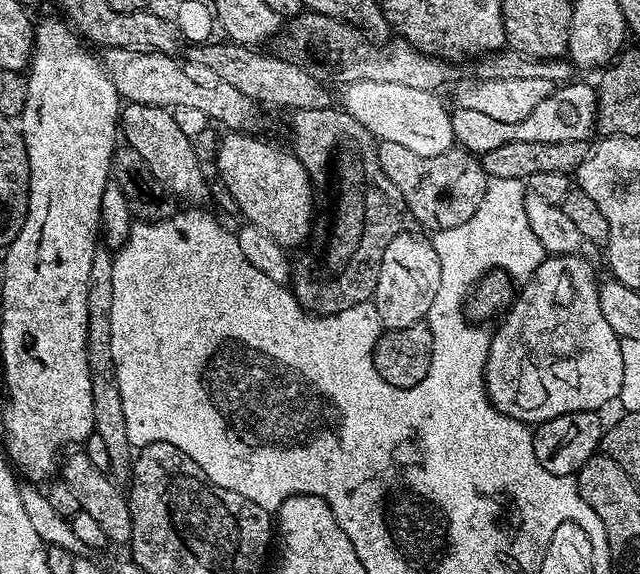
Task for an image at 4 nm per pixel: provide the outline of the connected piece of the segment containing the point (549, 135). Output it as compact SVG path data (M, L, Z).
M572 80L560 85L547 99L542 100L525 120L520 123L505 124L492 117L485 116L484 113L477 112L476 109L455 108L450 111L451 123L453 124L453 136L456 143L470 154L482 156L485 152L493 152L493 148L501 148L501 144L513 144L513 140L538 140L540 144L565 144L567 140L581 140L587 142L590 134L596 133L595 124L595 103L597 101L597 90L594 85L586 86L583 82Z

